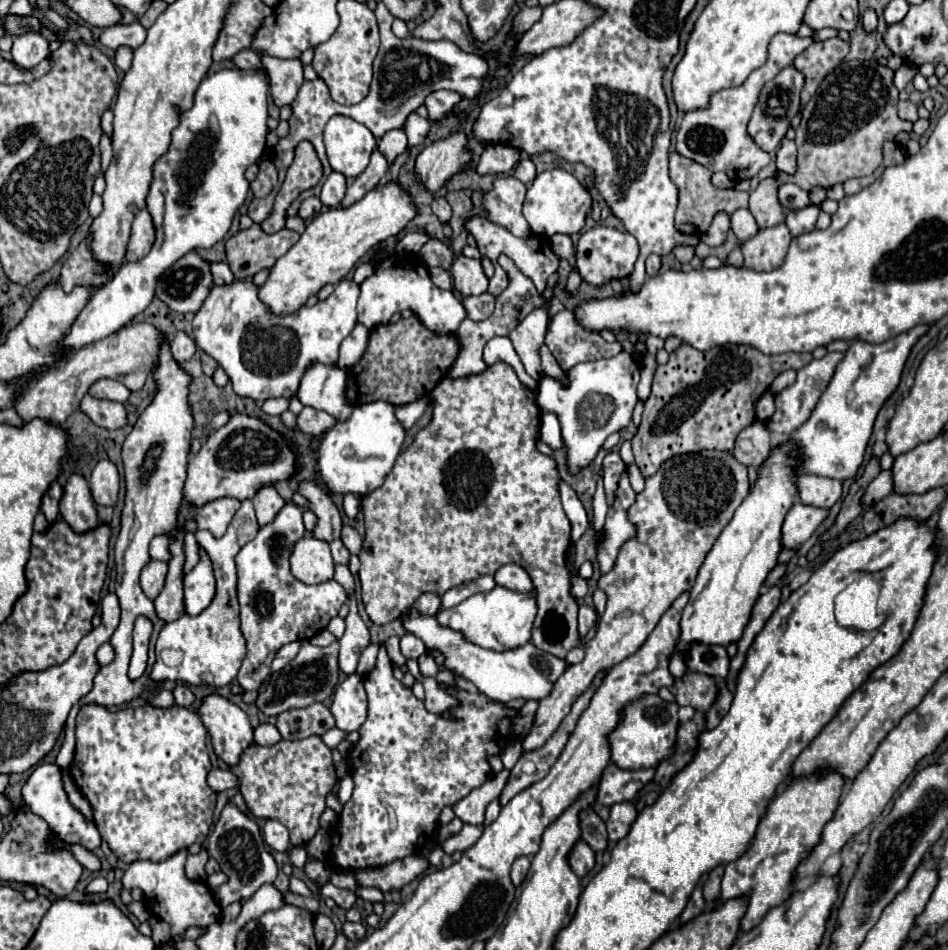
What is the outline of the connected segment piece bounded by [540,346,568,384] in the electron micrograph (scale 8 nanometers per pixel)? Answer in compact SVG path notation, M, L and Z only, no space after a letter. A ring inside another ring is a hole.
M542 346L540 348L540 354L542 354L542 370L544 370L544 374L546 376L550 376L550 378L554 378L554 380L558 380L558 382L568 382L566 380L566 374L564 374L564 370L556 364L556 360L552 358L552 354L550 354L550 350L546 348L546 346Z

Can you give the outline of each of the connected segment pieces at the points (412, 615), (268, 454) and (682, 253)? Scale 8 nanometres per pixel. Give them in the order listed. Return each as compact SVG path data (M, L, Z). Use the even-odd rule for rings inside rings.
M416 608L402 614L400 622L406 628L406 632L418 636L426 644L428 650L440 652L444 656L444 666L452 674L466 678L482 694L486 694L490 700L496 700L496 702L510 702L514 698L540 700L540 698L550 694L554 682L558 680L558 676L568 666L564 660L560 660L560 658L556 658L548 652L542 652L532 642L528 642L524 646L518 646L514 650L504 650L504 652L494 652L494 650L476 646L476 644L468 642L462 632L456 632L448 626L440 626L436 616L424 618Z
M234 414L230 416L228 424L214 430L204 442L202 450L190 458L184 498L196 508L224 496L250 500L262 486L274 486L276 482L292 478L298 470L296 460L296 452L280 432L270 428L260 418Z
M678 244L674 248L674 256L682 262L682 264L688 264L692 258L694 258L694 246L688 246L688 244Z

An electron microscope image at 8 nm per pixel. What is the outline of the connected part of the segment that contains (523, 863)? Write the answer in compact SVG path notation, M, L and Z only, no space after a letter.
M520 856L514 862L514 866L512 866L512 882L514 882L514 886L520 886L522 884L528 868L530 868L530 858L528 856Z

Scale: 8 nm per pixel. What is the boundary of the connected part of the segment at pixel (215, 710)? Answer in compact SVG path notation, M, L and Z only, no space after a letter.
M208 696L200 706L200 718L212 736L218 758L236 766L244 748L254 742L254 728L242 708L222 696Z

